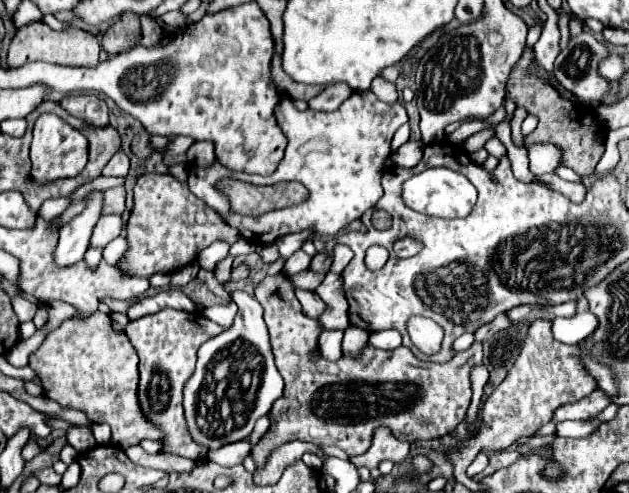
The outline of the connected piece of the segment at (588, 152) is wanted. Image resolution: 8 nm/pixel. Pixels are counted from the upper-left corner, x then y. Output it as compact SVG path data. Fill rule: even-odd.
M525 45L525 51L519 57L519 61L515 63L515 67L507 79L507 89L505 89L507 101L515 101L515 105L524 106L527 113L533 113L539 119L537 129L525 137L525 145L537 143L537 141L551 141L563 149L565 167L573 169L581 177L591 175L605 151L603 141L599 141L599 137L603 137L605 129L597 121L593 109L583 109L583 105L563 99L559 95L559 91L553 89L545 79L531 75L531 65L533 65L533 49L529 45Z

